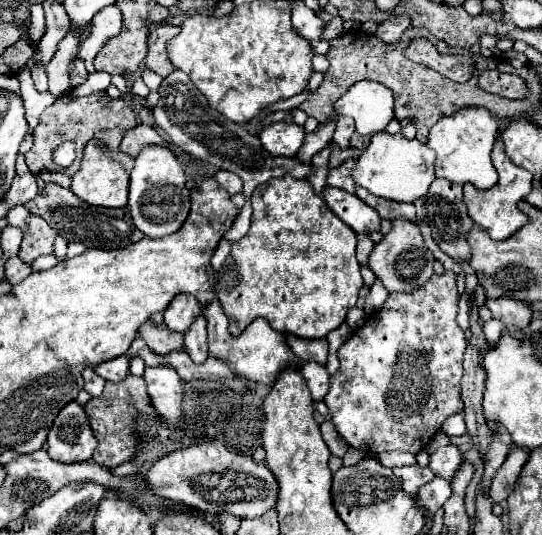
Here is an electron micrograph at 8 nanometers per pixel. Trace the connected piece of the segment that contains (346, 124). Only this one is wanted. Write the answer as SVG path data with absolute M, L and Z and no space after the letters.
M341 117L341 121L337 121L337 129L335 129L335 135L333 135L333 143L337 143L341 149L349 147L349 139L355 131L355 125L353 125L353 119L351 117Z

